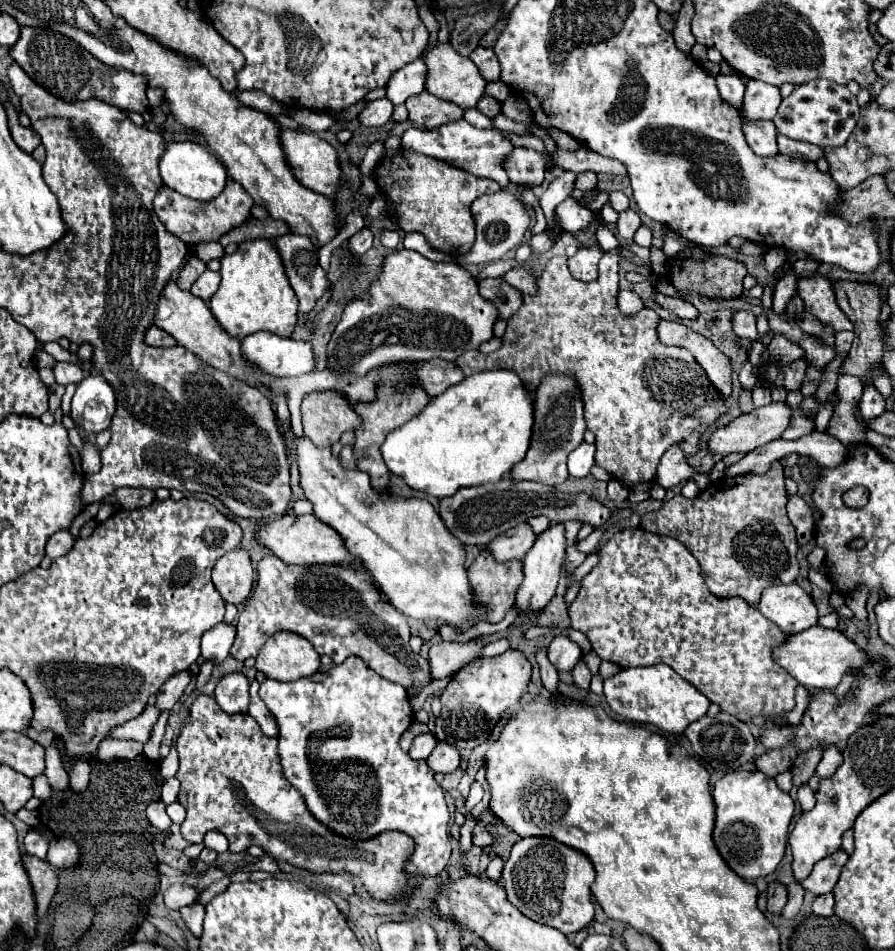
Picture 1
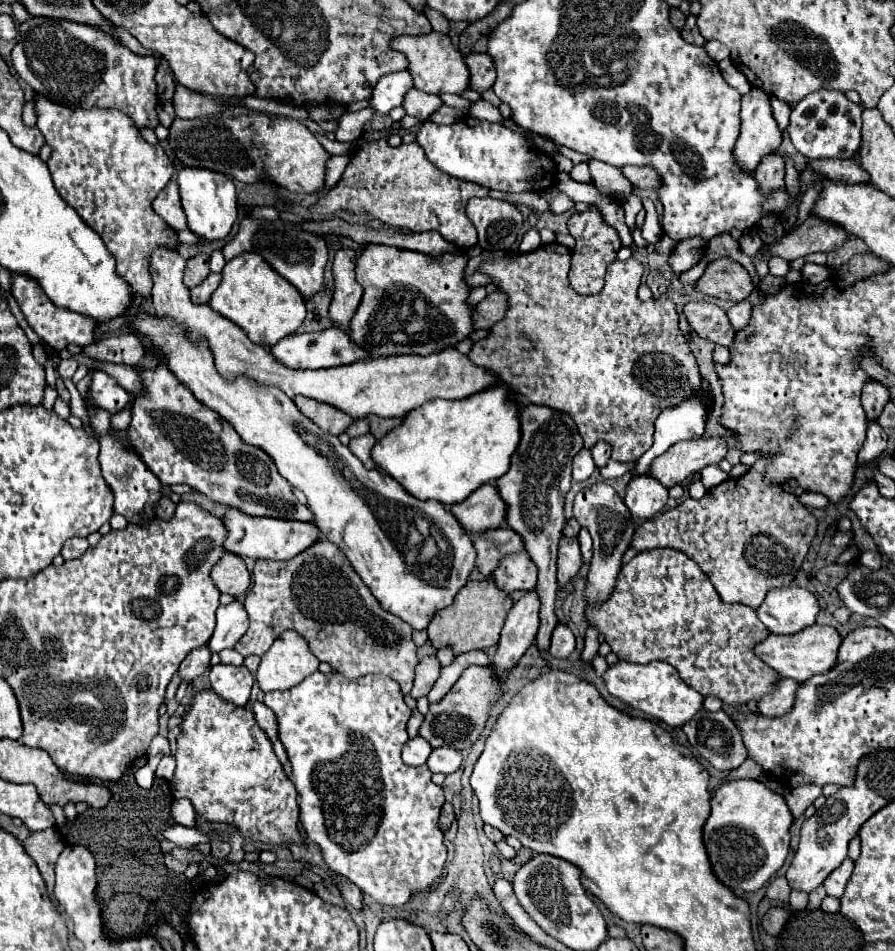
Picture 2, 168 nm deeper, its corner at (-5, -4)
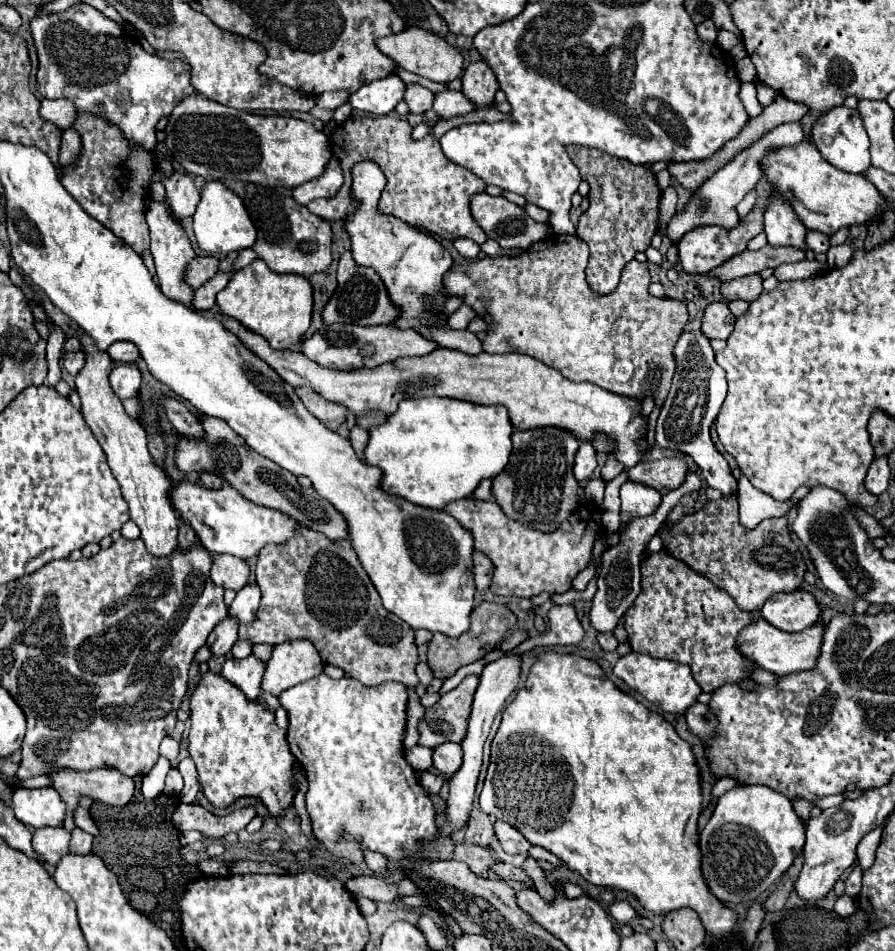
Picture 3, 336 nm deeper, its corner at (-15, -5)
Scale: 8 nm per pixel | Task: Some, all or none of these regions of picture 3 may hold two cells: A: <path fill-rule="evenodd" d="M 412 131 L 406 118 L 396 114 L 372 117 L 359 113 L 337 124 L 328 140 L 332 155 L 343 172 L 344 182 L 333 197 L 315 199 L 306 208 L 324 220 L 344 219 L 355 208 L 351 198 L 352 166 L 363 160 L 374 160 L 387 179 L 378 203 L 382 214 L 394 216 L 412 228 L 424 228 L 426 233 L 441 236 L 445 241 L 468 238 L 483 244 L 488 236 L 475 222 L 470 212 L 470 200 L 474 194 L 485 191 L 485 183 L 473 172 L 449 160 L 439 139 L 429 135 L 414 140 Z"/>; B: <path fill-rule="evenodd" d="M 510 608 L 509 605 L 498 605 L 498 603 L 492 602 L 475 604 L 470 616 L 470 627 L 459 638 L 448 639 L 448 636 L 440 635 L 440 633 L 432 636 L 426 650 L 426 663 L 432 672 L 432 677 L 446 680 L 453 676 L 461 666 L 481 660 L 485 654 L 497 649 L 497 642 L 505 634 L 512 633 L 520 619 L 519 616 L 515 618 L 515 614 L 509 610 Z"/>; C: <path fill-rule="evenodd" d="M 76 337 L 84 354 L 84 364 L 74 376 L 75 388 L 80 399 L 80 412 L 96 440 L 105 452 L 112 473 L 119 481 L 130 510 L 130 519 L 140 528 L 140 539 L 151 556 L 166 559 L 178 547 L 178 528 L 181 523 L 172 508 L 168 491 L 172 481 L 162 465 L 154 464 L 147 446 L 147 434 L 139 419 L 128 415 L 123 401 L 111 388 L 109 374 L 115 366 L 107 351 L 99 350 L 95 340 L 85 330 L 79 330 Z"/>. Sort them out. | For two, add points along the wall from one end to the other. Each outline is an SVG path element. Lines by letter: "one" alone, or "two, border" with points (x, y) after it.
A: one
B: one
C: one

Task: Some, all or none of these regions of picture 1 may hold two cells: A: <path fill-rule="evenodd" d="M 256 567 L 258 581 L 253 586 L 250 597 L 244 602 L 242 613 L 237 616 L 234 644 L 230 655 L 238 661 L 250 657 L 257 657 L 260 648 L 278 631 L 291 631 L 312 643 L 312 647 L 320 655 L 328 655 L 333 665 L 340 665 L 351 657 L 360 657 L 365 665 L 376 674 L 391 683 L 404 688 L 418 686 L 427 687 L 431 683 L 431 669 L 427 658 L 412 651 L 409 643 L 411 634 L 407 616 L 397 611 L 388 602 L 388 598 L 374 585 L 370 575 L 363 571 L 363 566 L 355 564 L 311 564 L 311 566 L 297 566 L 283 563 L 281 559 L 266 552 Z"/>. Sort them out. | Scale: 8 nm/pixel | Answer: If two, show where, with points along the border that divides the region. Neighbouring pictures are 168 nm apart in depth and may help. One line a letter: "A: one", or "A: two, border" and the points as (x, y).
A: one

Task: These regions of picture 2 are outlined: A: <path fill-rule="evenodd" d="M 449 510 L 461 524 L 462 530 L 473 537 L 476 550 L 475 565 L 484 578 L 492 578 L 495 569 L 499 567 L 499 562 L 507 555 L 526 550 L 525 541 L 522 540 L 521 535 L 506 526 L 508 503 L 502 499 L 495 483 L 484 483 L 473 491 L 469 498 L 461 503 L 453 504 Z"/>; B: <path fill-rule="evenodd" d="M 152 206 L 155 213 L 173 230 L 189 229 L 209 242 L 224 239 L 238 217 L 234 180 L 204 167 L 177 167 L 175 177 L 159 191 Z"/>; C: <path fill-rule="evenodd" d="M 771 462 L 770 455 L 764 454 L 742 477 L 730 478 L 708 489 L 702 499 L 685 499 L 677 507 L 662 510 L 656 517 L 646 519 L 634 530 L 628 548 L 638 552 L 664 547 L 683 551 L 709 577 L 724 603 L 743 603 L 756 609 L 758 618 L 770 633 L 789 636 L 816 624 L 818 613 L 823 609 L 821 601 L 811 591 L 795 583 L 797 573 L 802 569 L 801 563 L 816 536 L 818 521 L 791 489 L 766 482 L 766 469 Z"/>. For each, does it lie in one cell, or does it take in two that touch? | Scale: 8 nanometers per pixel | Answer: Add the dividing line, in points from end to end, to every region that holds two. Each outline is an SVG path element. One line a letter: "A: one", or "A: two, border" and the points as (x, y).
A: two, border (505, 526), (486, 530), (473, 537)
B: two, border (175, 177), (181, 207), (188, 228)
C: two, border (794, 583), (771, 589), (764, 596), (757, 609)

